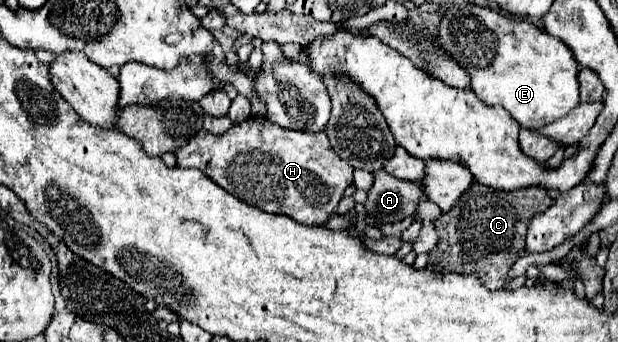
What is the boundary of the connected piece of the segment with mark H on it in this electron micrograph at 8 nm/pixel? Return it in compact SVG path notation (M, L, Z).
M258 116L232 124L232 128L220 136L200 130L174 154L180 168L202 170L210 180L242 202L270 214L286 214L306 226L322 226L336 214L346 186L352 184L354 170L332 150L324 132L282 130L268 118Z

